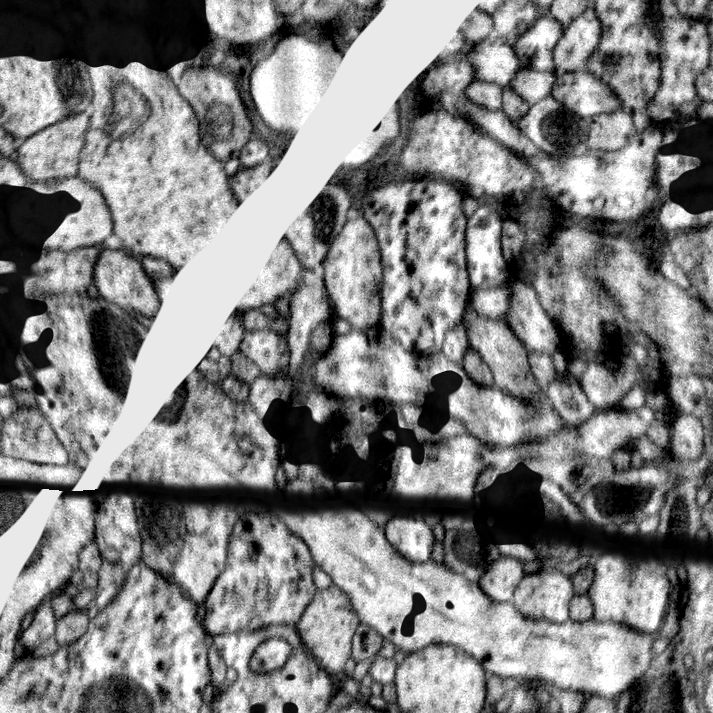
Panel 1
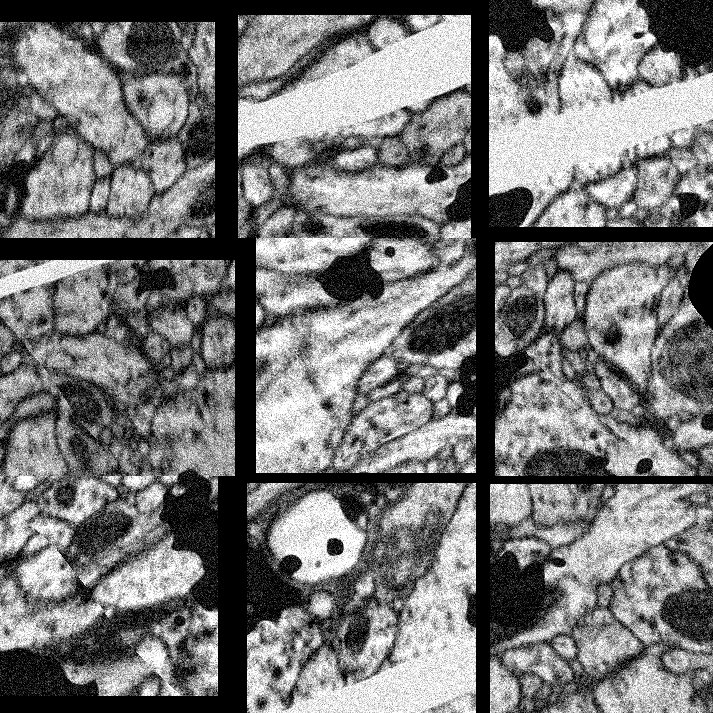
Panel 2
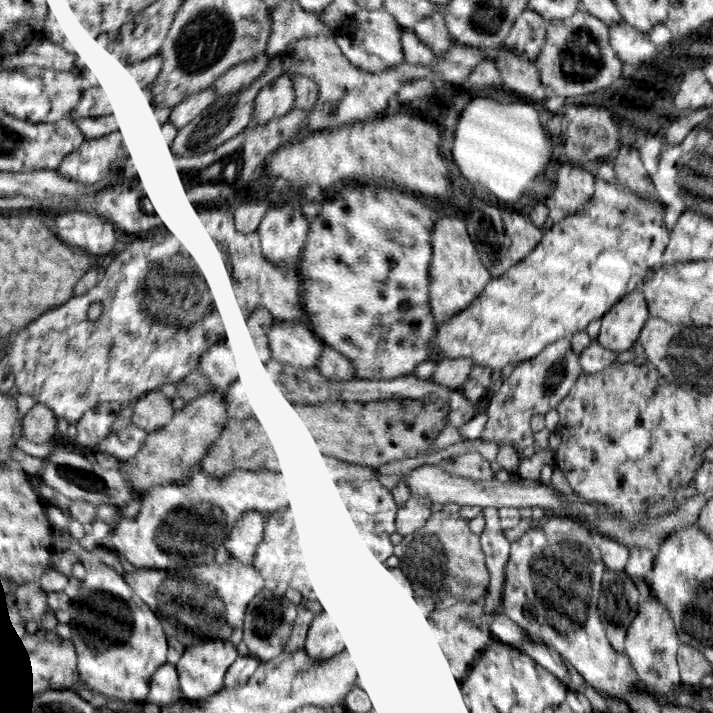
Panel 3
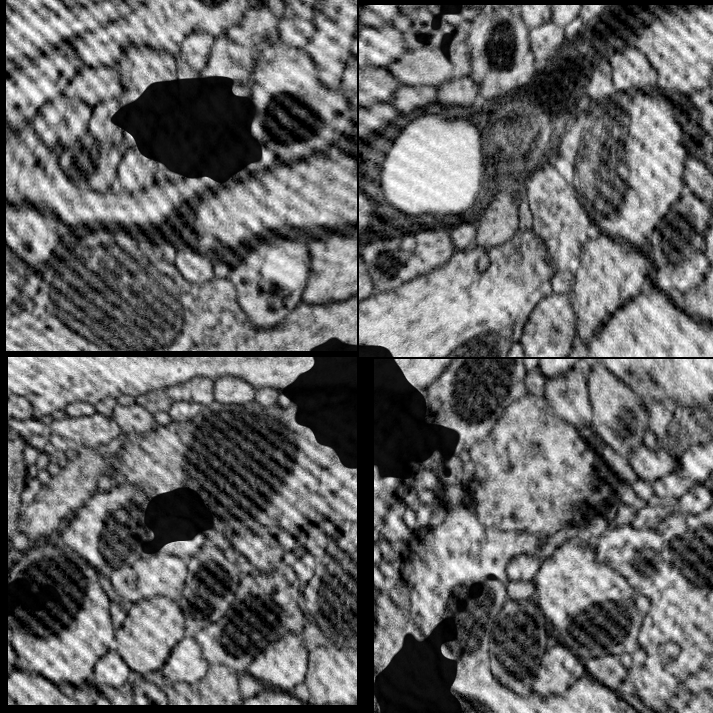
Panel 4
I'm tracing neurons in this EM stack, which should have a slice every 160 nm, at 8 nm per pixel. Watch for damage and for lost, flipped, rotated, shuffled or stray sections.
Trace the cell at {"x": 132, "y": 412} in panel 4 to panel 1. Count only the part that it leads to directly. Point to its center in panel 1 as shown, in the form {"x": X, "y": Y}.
{"x": 603, "y": 388}

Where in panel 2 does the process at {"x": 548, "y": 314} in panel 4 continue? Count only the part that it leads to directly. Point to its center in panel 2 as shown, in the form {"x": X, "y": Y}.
{"x": 220, "y": 340}

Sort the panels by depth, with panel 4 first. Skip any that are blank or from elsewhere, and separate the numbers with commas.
4, 3, 1, 2

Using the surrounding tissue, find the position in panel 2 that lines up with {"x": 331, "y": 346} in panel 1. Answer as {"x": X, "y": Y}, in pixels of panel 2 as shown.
{"x": 103, "y": 349}

